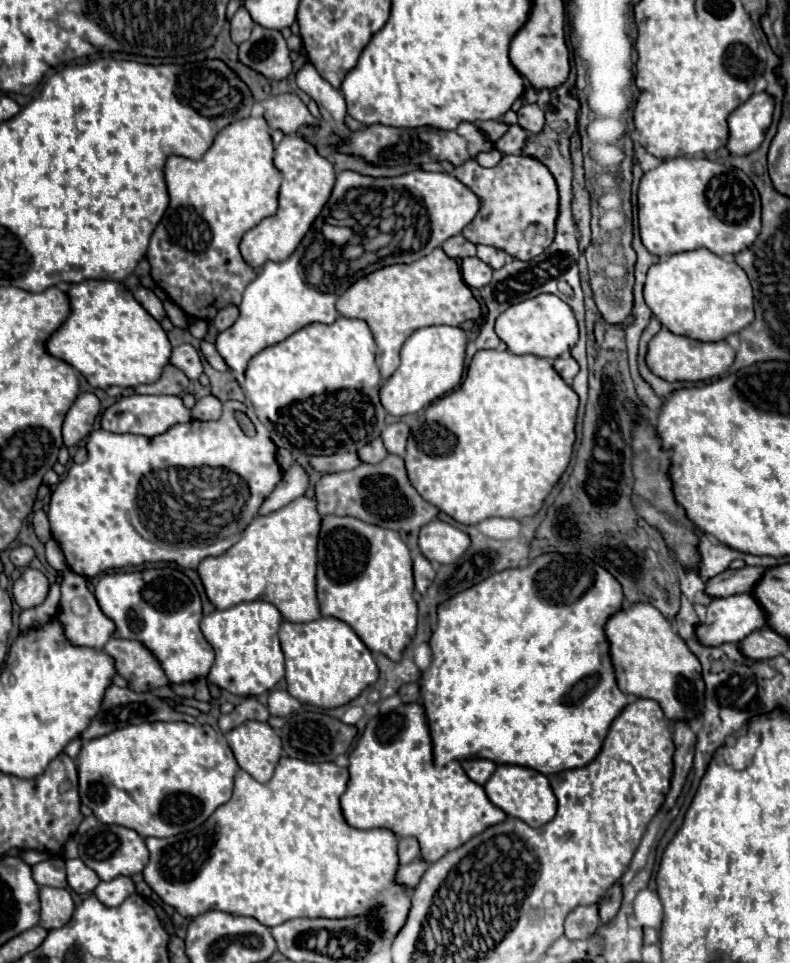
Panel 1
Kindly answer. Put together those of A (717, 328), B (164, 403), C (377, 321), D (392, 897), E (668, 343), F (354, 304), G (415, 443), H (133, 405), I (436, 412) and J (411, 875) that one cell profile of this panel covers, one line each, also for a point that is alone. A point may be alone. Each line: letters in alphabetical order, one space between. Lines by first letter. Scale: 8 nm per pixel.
A
B H
C F
D
E
G I
J

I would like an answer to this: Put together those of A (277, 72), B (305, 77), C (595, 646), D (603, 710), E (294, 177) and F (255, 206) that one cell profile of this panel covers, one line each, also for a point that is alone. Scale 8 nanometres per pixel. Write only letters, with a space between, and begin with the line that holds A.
A
B
C D
E
F

